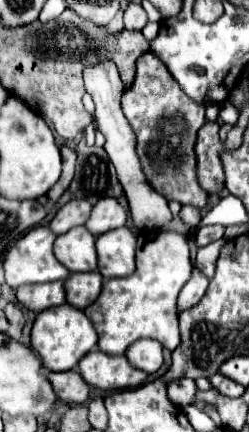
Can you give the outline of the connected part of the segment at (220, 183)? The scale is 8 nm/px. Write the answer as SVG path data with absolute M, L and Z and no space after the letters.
M205 122L205 126L199 130L195 152L197 152L199 182L207 190L225 188L225 176L223 176L223 166L219 162L219 152L233 151L225 150L225 148L231 148L231 146L225 146L225 142L220 140L219 124Z

